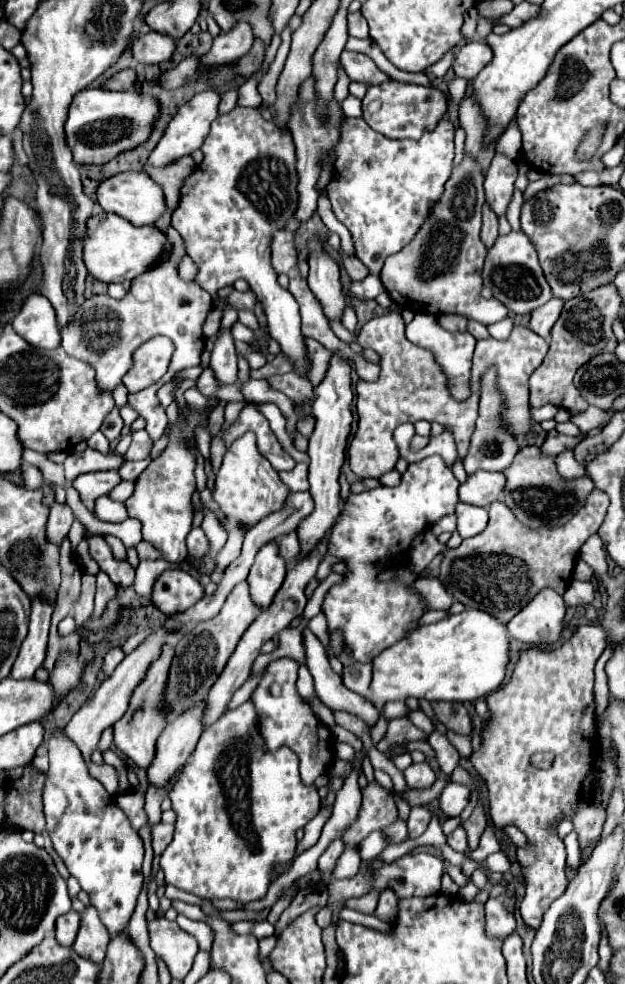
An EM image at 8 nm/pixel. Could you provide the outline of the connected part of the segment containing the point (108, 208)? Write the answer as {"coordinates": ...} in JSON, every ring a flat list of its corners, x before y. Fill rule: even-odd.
{"coordinates":[[122,172,108,180,102,180,96,190,96,202,102,206,104,212,114,212,126,220,130,220,134,226,146,226,154,224,160,214,166,210,164,194,158,184,154,184,146,172]]}

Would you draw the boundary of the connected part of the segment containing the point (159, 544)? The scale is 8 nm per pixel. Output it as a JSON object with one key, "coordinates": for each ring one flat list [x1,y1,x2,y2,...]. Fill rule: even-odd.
{"coordinates":[[190,408,188,430,180,432,180,420,178,420,178,424,170,432,168,448,162,452,160,458,156,458,146,468,146,472,142,472,142,476,136,480,134,494,124,502,128,508,128,516,138,518,142,522,142,538,152,542,156,548,160,548,168,562,182,562,188,558,186,536,192,530,190,498,192,498,192,492,196,490,196,480,194,480,196,460,184,448,184,442,186,440,194,442,194,426,196,424,206,426,206,422,208,418,202,418,194,408]]}

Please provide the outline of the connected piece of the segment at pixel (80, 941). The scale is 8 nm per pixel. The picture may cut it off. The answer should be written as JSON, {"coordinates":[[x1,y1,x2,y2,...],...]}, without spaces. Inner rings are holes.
{"coordinates":[[88,906,86,912,82,914,82,924,74,942,74,950,82,956,88,958,96,964,102,964,104,956,106,956,106,946,108,946,110,934,106,930,106,926,100,922,98,912,94,906]]}

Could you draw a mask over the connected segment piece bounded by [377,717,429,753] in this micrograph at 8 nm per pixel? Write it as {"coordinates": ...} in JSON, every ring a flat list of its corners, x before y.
{"coordinates":[[406,717,395,718,388,722,384,738,377,744,377,749,384,753,389,746,410,741,426,741,429,735,417,729]]}

